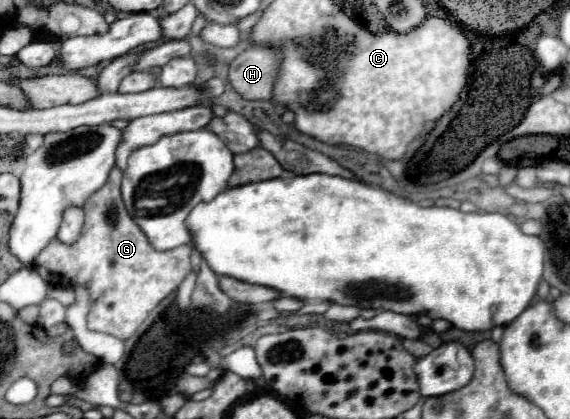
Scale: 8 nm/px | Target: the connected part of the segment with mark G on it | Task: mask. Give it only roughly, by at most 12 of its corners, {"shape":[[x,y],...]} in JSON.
{"shape":[[123,171],[85,203],[75,245],[35,269],[89,287],[89,329],[125,341],[191,273],[193,245],[153,249]]}

